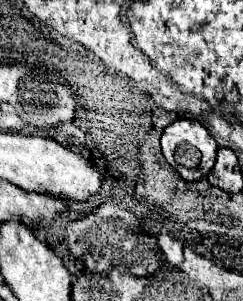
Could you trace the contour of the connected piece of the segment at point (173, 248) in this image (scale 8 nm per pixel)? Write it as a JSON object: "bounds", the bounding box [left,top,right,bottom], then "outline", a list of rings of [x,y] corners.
{"bounds":[156,233,184,263],"outline":[[[158,233],[156,235],[156,247],[160,247],[162,255],[166,255],[166,261],[168,263],[180,263],[184,257],[182,257],[182,245],[172,239],[168,233]]]}

